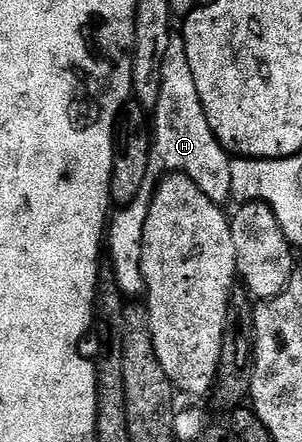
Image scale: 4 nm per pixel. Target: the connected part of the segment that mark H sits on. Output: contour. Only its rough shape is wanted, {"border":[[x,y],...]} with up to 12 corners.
{"border":[[182,35],[161,62],[141,194],[110,217],[109,267],[140,295],[139,258],[160,178],[182,172],[232,199],[232,157],[213,134]]}

